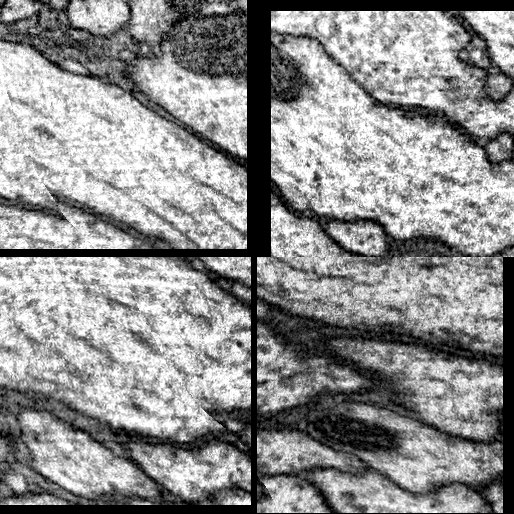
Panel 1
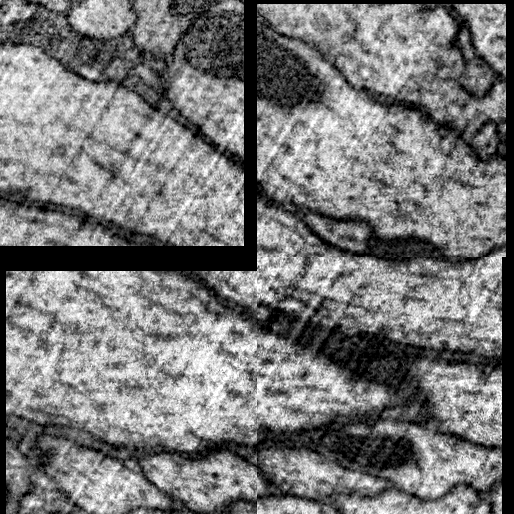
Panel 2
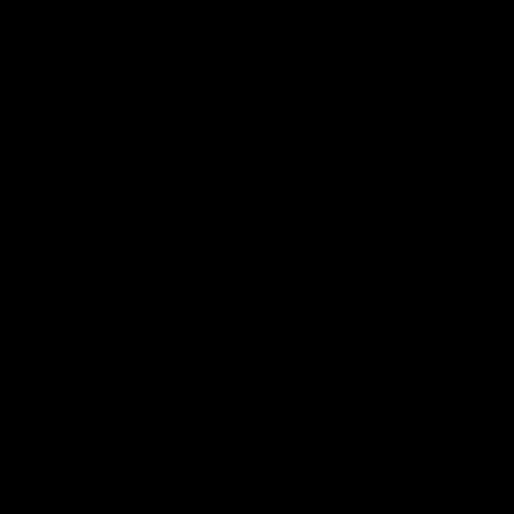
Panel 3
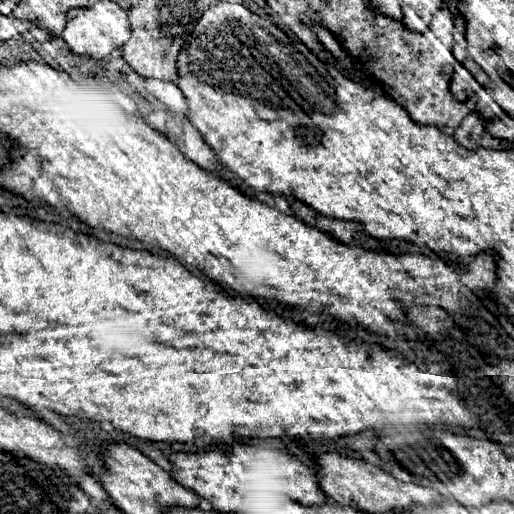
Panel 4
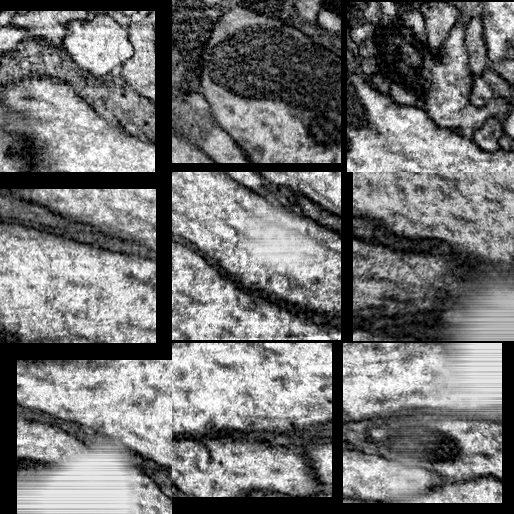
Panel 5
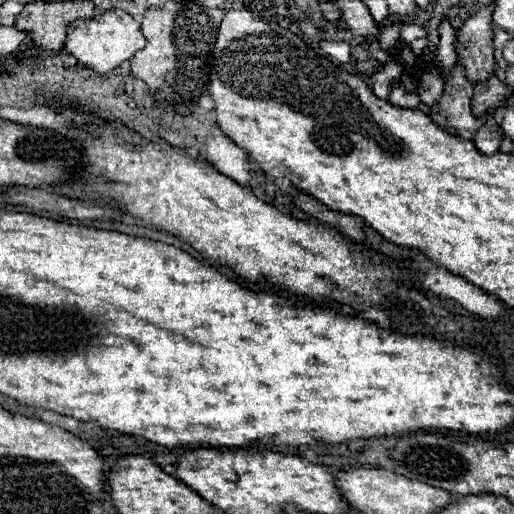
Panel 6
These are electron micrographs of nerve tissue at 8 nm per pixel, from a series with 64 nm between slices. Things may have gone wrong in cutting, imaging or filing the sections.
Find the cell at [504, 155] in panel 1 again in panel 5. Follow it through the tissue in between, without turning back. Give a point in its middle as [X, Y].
[487, 138]

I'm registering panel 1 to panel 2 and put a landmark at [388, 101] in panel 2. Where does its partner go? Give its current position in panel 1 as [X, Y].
[401, 108]

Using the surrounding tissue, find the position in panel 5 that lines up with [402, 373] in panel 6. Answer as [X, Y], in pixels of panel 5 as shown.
[393, 361]

